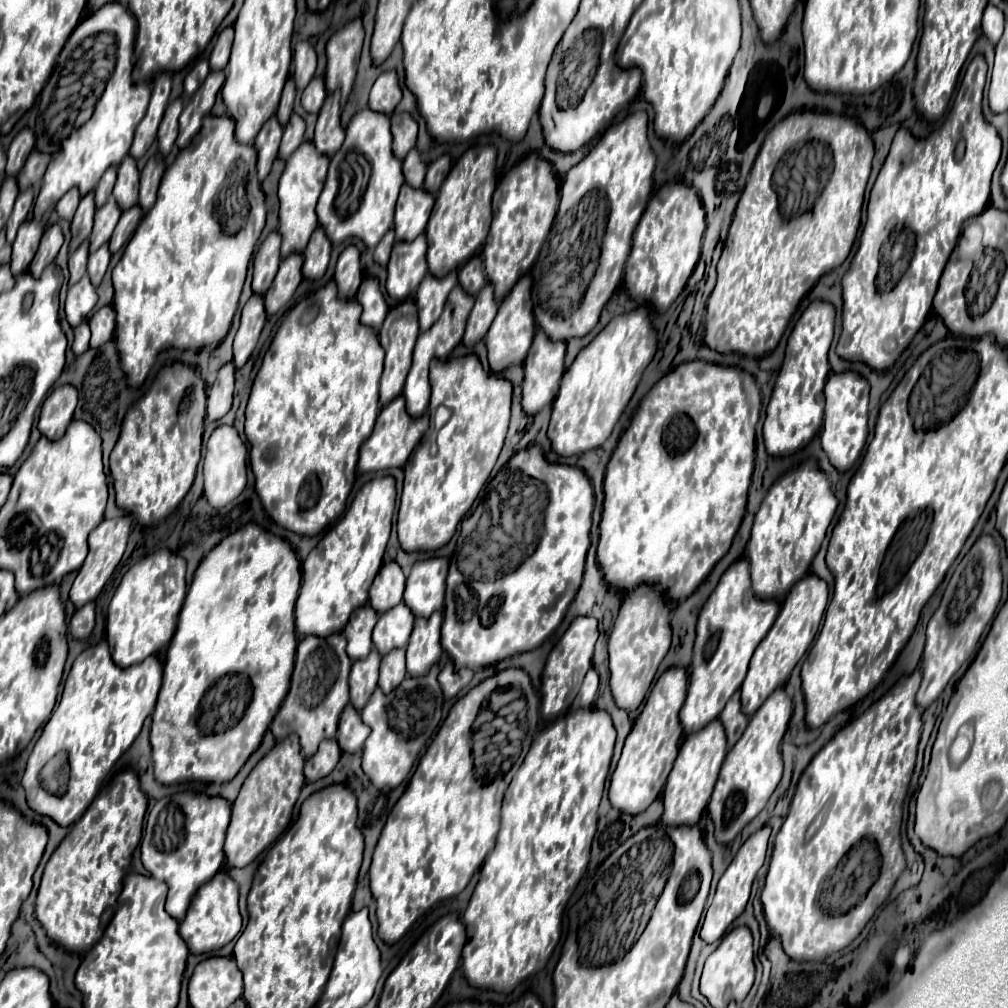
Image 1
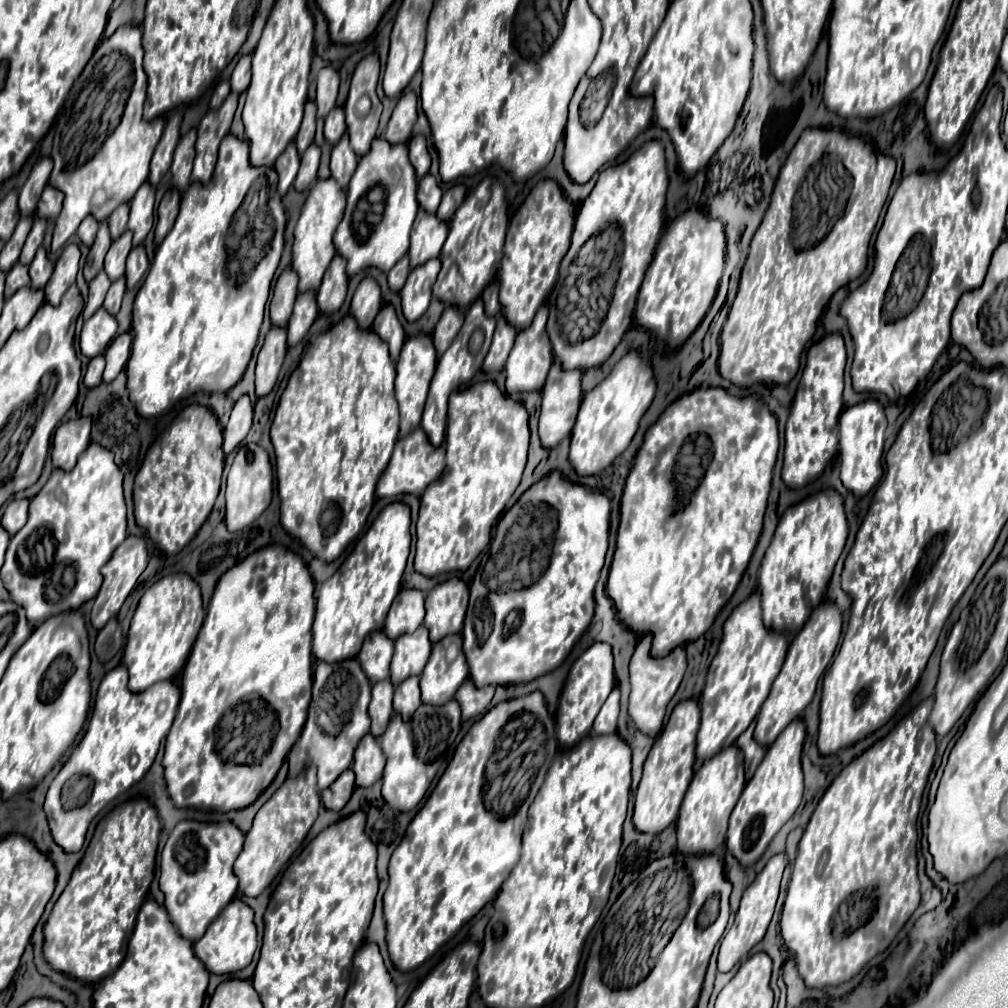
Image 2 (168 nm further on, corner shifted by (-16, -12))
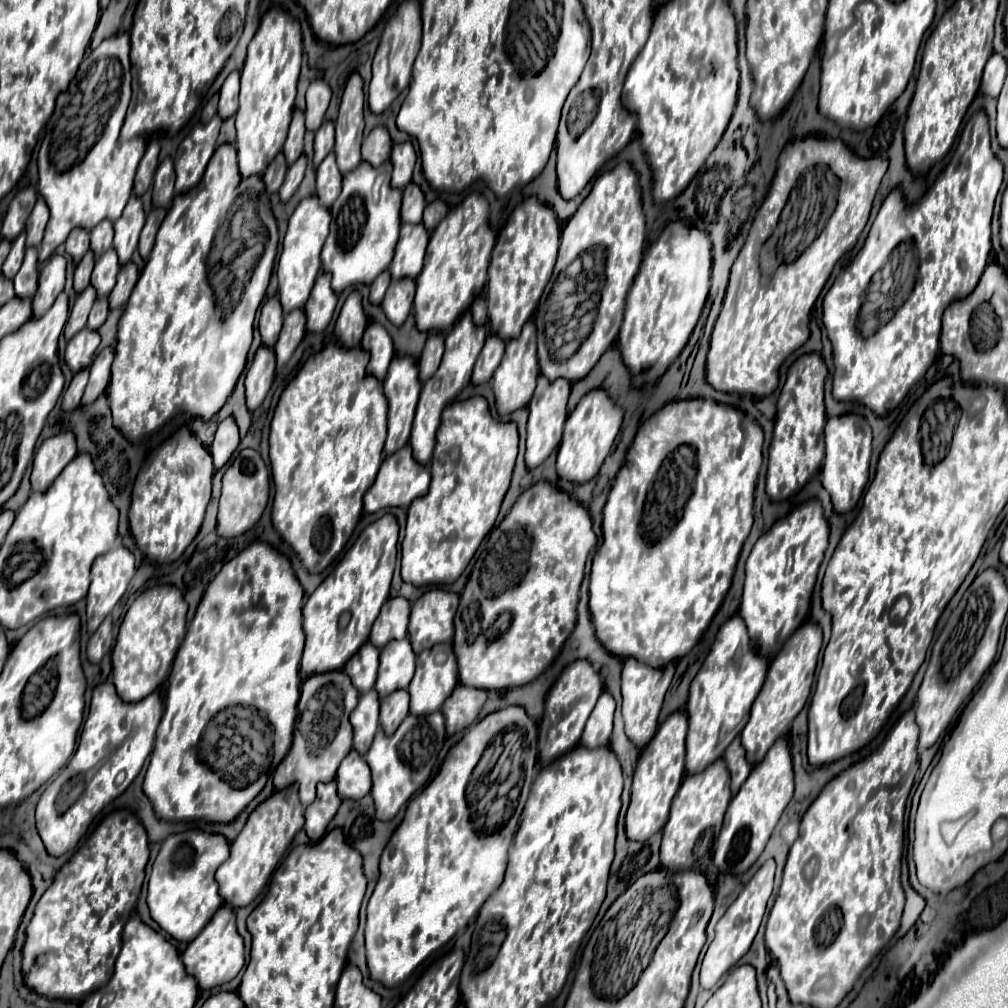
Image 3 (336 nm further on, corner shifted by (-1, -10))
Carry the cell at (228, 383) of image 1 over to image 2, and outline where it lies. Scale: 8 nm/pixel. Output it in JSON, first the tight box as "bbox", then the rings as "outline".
{"bbox":[224,395,252,453],"outline":[[[244,395],[236,401],[230,421],[224,429],[224,453],[232,453],[248,435],[252,427],[252,403],[250,399]]]}

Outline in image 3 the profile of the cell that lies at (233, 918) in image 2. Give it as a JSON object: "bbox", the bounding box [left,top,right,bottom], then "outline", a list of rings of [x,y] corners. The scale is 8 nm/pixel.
{"bbox":[181,905,243,989],"outline":[[[221,905],[211,921],[205,925],[205,929],[187,945],[187,949],[181,955],[181,961],[189,975],[193,975],[201,989],[211,989],[215,985],[231,981],[243,967],[243,937],[237,933],[235,927],[235,913],[231,907]]]}

